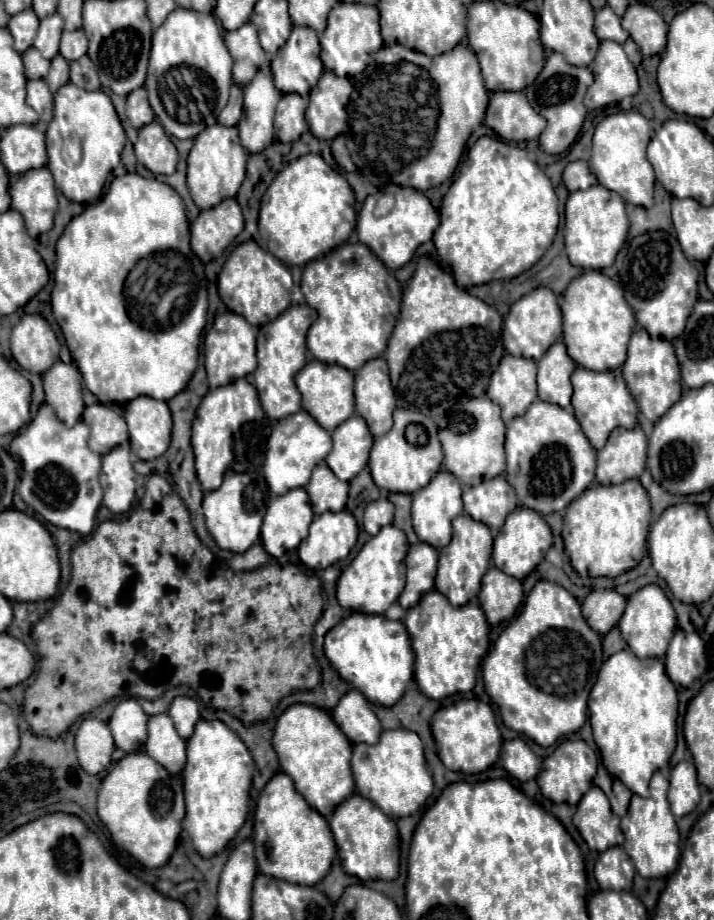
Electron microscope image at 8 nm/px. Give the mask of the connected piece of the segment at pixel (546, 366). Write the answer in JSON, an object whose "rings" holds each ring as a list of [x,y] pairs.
{"rings":[[[556,342],[538,360],[538,398],[562,408],[570,408],[572,384],[570,374],[576,364],[566,354],[564,342]]]}

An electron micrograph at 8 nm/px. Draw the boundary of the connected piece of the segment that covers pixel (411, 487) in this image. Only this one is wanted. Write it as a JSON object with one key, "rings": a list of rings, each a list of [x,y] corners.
{"rings":[[[402,408],[394,412],[392,430],[374,440],[368,462],[370,474],[378,488],[404,494],[412,494],[424,488],[440,466],[442,466],[442,446],[438,442],[438,426],[428,416],[422,416],[422,412],[406,412]]]}

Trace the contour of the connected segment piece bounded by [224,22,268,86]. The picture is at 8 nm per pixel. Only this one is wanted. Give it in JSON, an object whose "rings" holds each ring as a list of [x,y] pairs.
{"rings":[[[246,22],[234,32],[224,34],[224,44],[234,60],[232,76],[234,82],[244,86],[250,76],[254,76],[254,68],[260,68],[262,64],[268,64],[266,52],[262,52],[262,46],[258,44],[258,34],[254,24]]]}

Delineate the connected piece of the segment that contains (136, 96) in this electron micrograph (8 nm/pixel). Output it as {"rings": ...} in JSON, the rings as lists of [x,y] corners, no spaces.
{"rings":[[[136,88],[134,92],[128,94],[126,116],[128,116],[128,122],[134,128],[142,128],[144,124],[150,124],[154,120],[154,112],[152,112],[152,108],[148,104],[144,88]]]}

